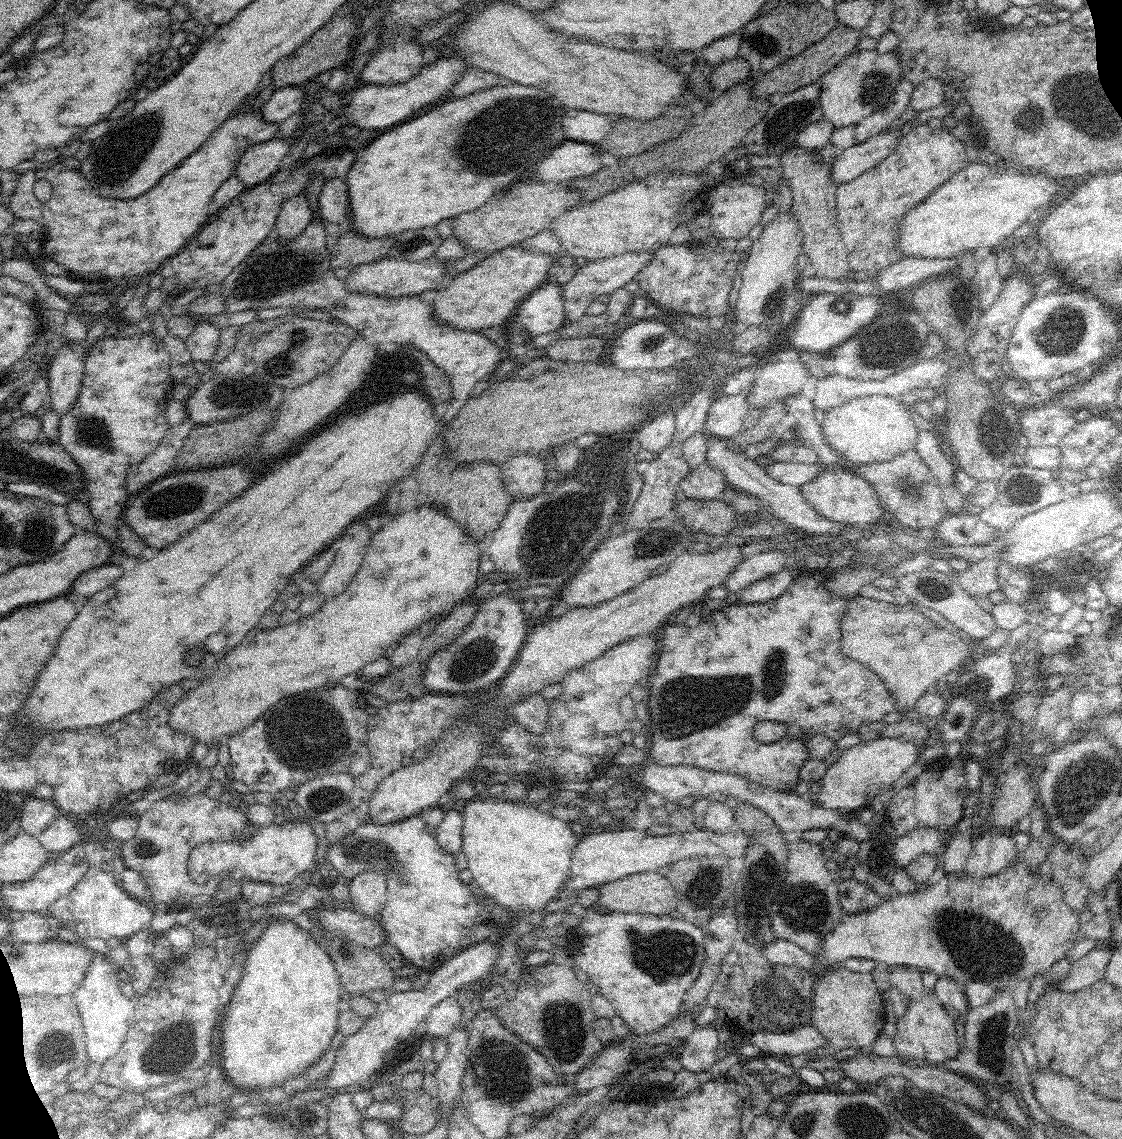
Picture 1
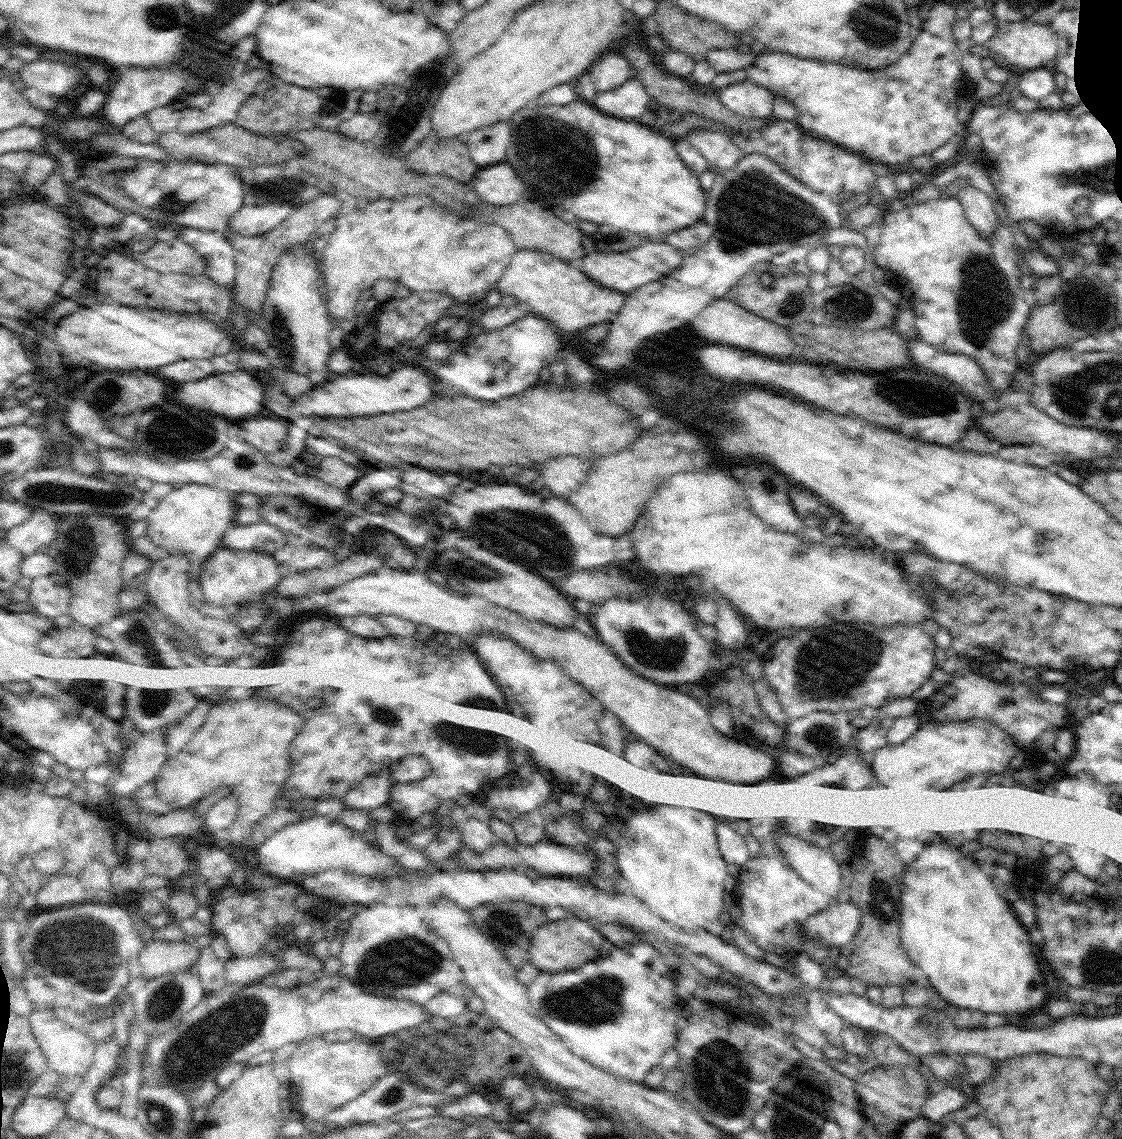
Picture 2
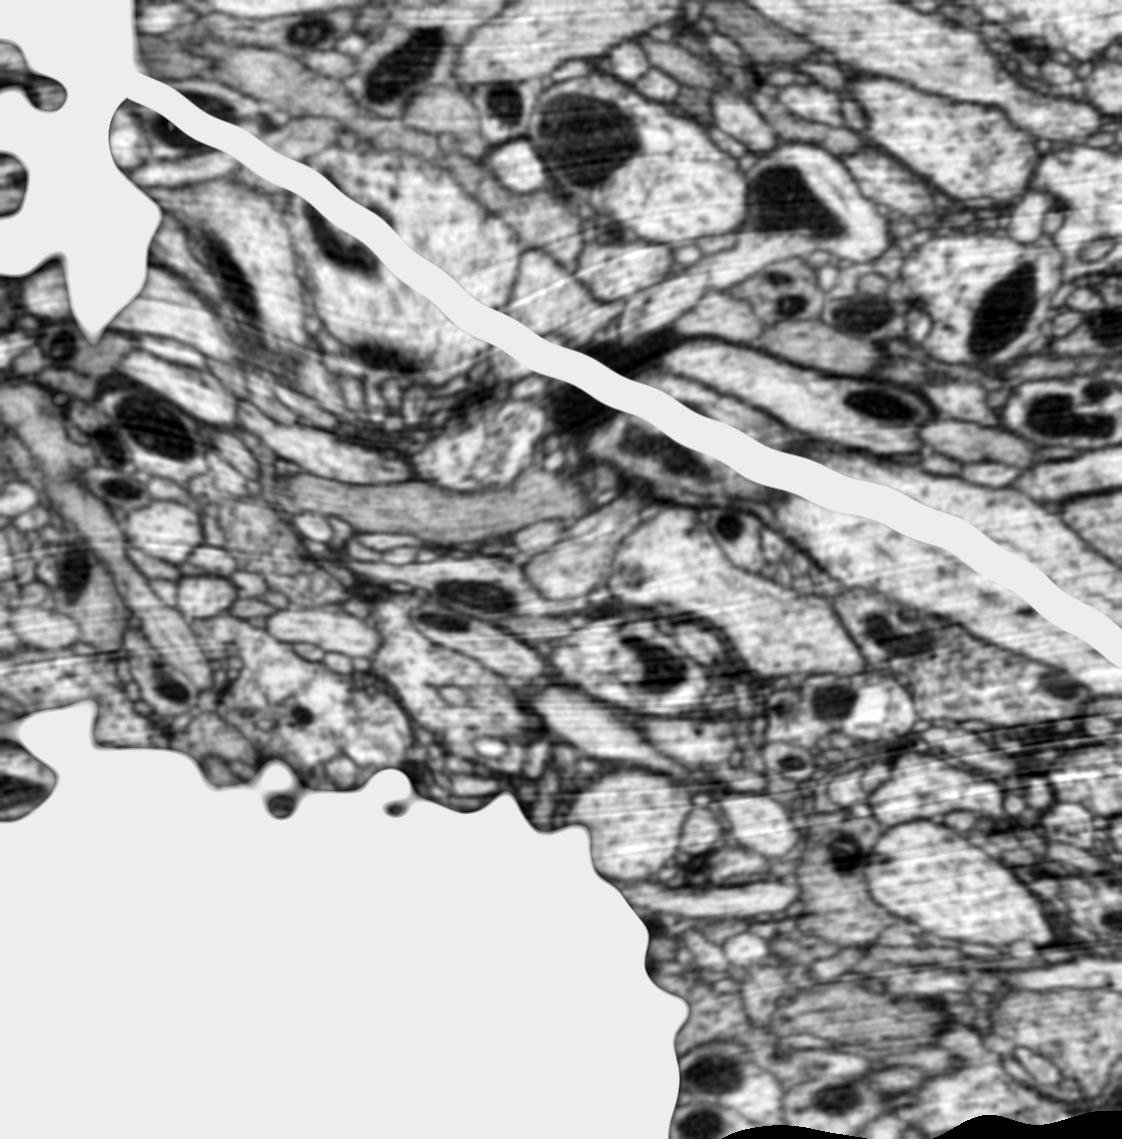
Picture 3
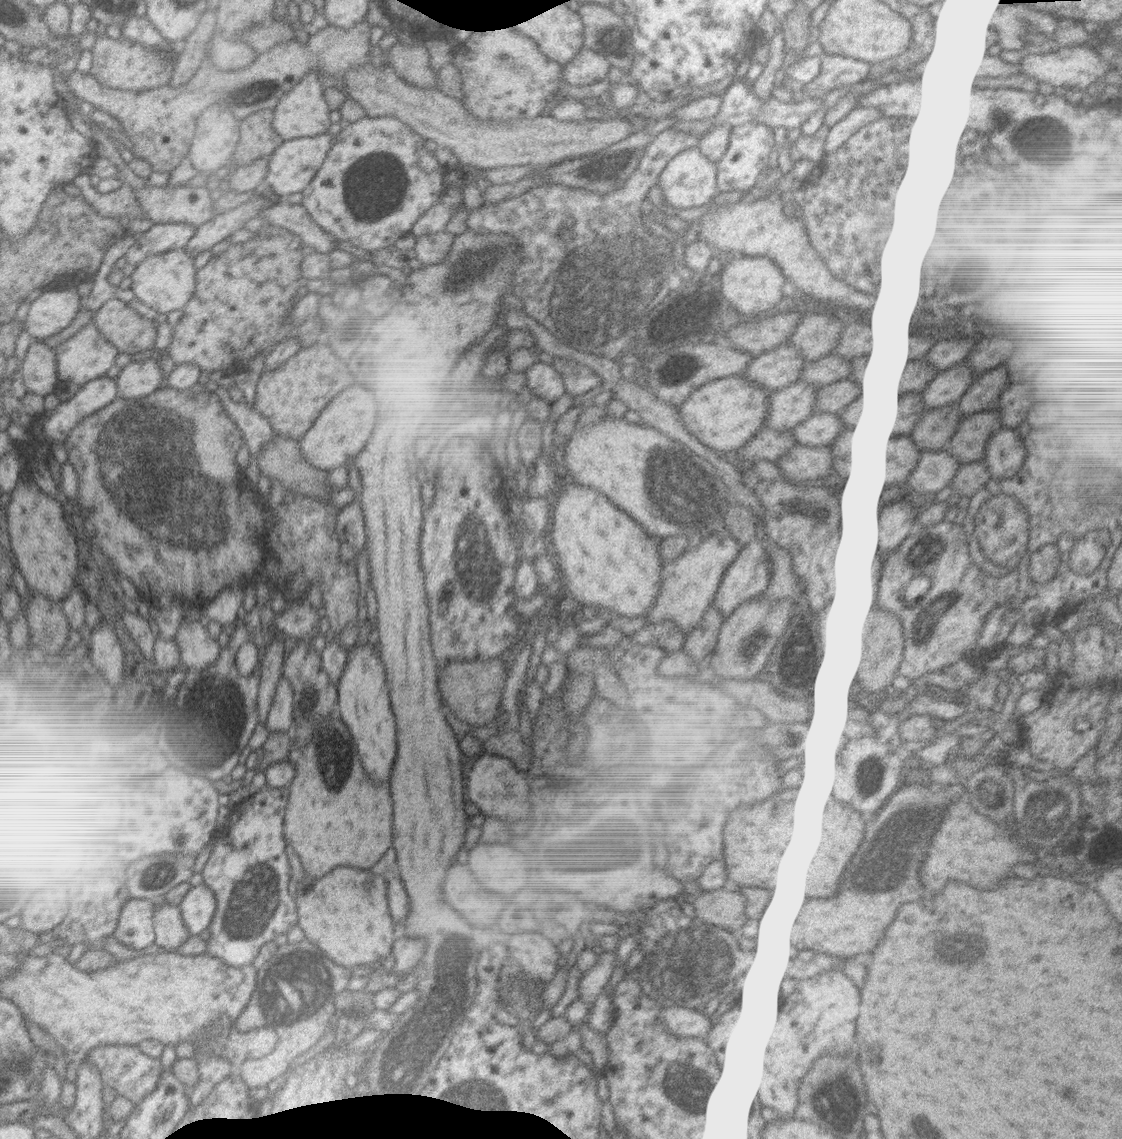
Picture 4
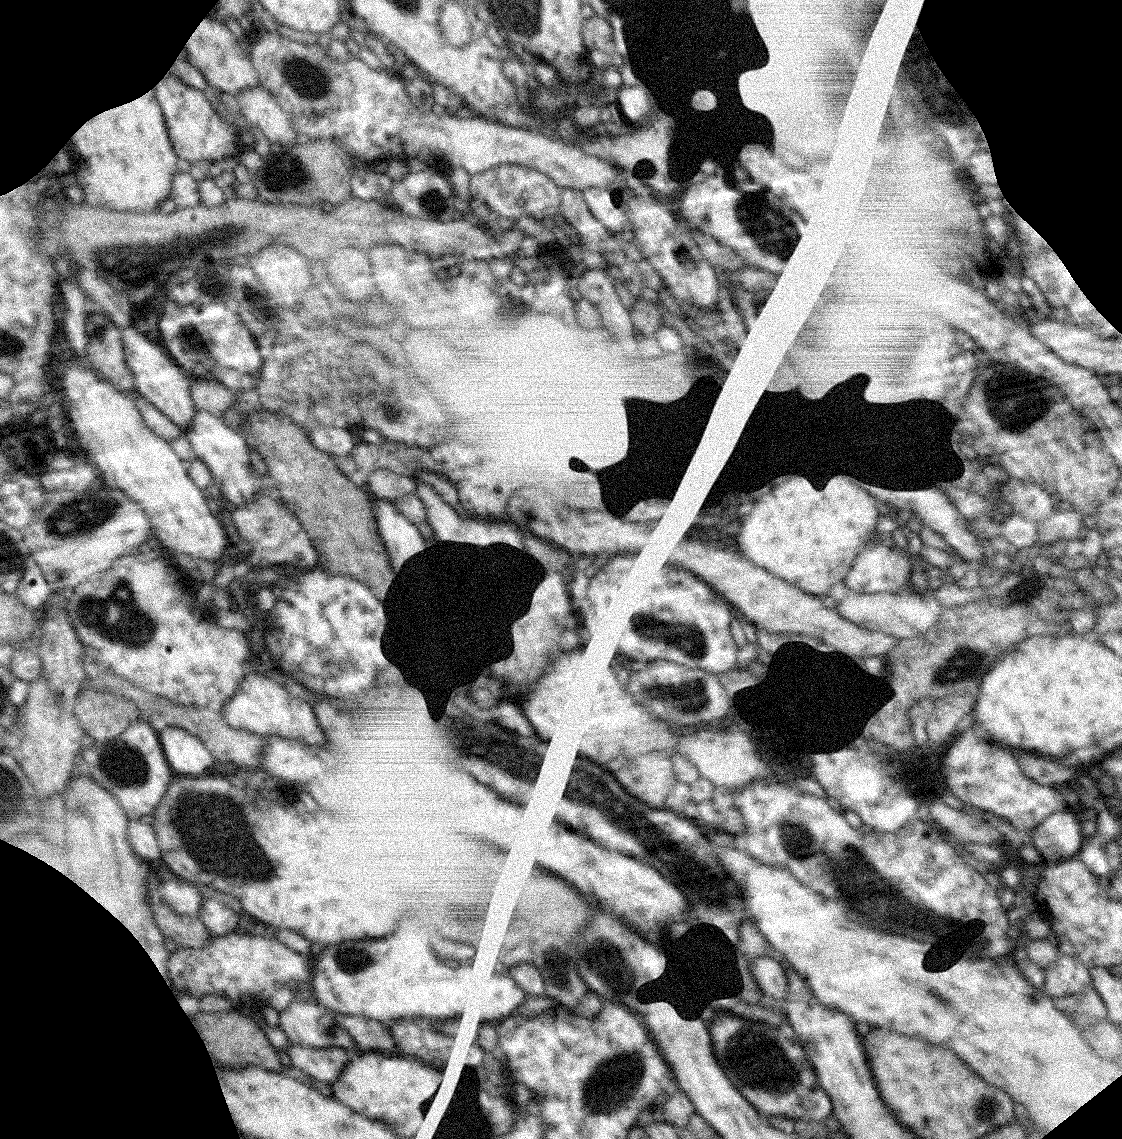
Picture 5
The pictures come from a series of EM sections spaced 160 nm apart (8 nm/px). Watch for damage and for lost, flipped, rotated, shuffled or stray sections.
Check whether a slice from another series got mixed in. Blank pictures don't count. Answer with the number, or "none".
4

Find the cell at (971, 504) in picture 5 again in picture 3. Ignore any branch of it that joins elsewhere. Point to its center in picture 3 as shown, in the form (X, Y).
(709, 956)

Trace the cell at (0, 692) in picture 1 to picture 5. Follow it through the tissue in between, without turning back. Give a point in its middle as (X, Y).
(928, 1089)

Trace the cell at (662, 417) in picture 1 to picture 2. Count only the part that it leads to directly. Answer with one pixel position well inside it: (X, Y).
(421, 483)

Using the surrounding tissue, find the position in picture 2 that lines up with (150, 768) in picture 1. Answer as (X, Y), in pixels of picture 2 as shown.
(1019, 642)

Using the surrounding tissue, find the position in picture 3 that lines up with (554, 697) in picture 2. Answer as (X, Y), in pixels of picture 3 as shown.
(476, 720)

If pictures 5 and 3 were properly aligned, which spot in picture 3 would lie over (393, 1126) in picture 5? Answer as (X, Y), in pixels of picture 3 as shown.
(964, 117)

